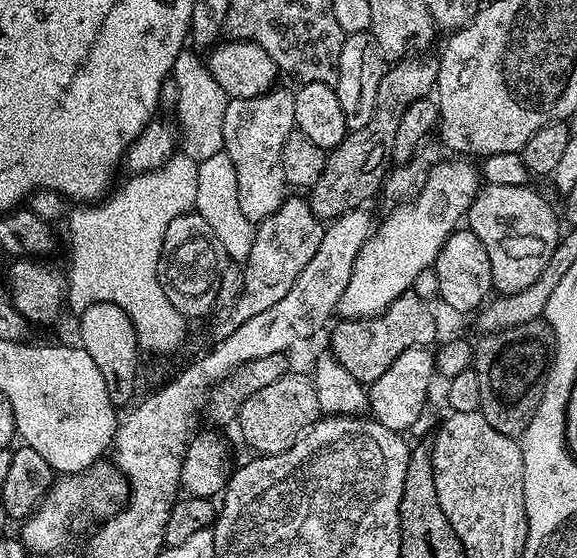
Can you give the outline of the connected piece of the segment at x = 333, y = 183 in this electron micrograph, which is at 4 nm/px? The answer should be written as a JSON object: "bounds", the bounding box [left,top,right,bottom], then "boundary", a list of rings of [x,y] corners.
{"bounds":[309,55,439,222],"boundary":[[[434,55],[427,56],[424,60],[411,59],[392,63],[384,71],[377,86],[377,102],[369,122],[348,131],[347,137],[327,152],[325,170],[309,189],[311,209],[321,222],[338,220],[344,212],[364,207],[368,203],[366,200],[373,199],[375,191],[382,186],[383,175],[387,172],[387,159],[390,161],[393,156],[399,116],[407,109],[408,104],[432,95],[439,73],[439,62]]]}

